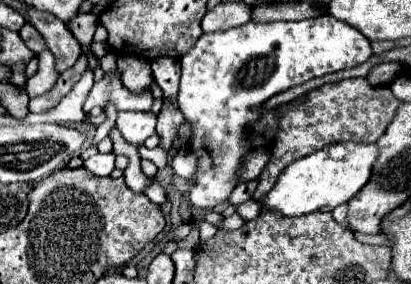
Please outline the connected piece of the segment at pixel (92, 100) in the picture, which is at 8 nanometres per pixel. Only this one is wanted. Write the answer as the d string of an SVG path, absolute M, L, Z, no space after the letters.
M115 73L113 77L105 77L93 85L85 99L85 113L89 113L94 107L103 108L107 101L113 101L115 107L125 111L151 111L153 95L143 93L143 97L131 97L131 93L127 93L127 89L119 85L119 73Z

